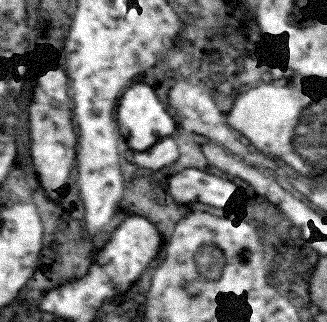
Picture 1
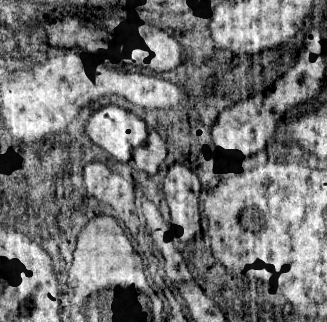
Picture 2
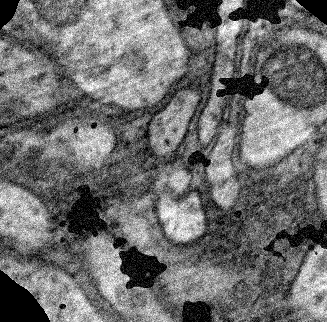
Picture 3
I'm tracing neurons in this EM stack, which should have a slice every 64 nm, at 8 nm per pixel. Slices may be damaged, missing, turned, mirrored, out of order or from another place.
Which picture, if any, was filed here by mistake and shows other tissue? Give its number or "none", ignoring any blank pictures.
none

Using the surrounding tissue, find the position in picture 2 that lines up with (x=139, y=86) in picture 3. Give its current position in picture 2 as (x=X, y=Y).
(x=230, y=203)

